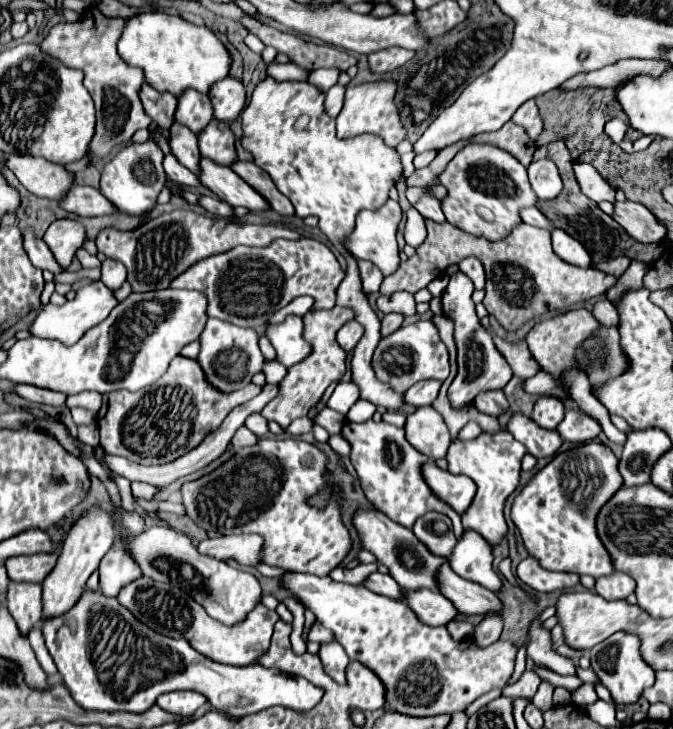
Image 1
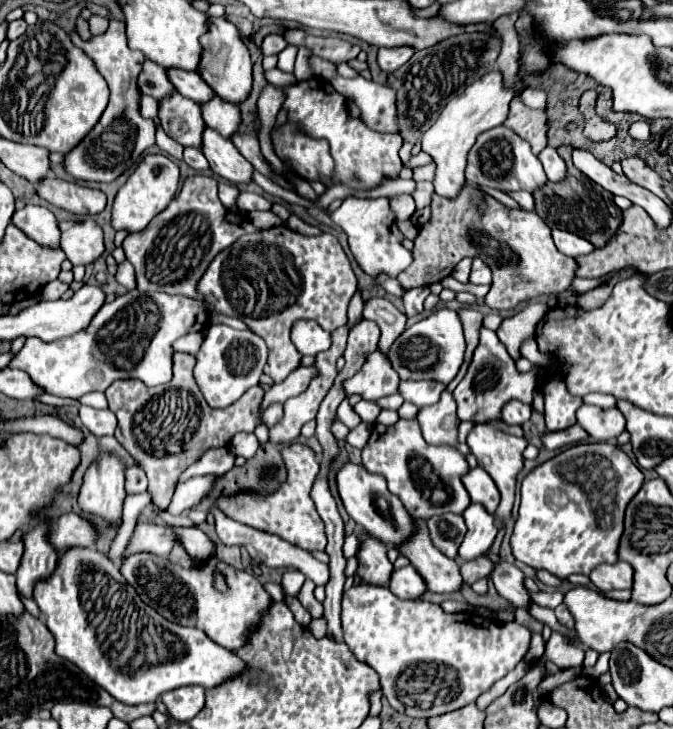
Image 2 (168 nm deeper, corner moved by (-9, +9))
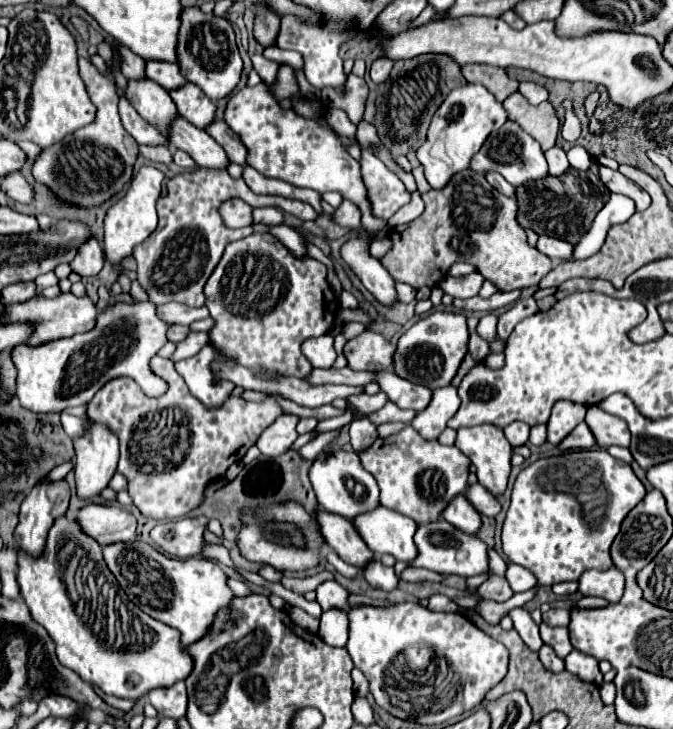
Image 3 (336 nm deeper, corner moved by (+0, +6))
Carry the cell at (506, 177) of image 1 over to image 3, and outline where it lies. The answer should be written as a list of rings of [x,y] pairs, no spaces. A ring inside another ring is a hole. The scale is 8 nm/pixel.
[[[506,121],[498,131],[492,131],[488,135],[488,141],[484,141],[484,145],[476,153],[476,157],[472,157],[470,169],[480,175],[484,175],[488,171],[496,171],[514,187],[524,185],[524,181],[542,179],[548,175],[548,165],[546,165],[540,145],[512,121]]]

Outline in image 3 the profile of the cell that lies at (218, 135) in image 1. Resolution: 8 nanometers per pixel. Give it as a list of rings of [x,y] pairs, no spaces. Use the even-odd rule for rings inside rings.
[[[188,83],[182,89],[170,91],[170,95],[178,107],[178,113],[198,129],[206,129],[214,121],[216,105],[196,85]]]

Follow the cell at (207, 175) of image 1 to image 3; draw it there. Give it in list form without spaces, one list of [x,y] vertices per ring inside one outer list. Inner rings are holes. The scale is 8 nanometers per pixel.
[[[176,117],[170,127],[170,141],[174,149],[182,149],[194,157],[198,167],[204,169],[220,169],[224,171],[230,163],[224,149],[202,129],[184,121],[184,117]]]

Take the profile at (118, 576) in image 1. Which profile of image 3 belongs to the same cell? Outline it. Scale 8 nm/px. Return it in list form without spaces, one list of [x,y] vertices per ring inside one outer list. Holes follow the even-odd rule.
[[[180,517],[178,521],[166,521],[158,523],[150,539],[154,545],[158,545],[164,553],[176,557],[176,559],[188,559],[194,555],[200,555],[200,549],[204,545],[204,527],[208,519],[204,517]]]

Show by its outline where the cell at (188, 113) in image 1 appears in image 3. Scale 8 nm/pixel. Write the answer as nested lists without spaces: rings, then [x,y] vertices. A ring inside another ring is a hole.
[[[148,61],[146,63],[146,77],[162,85],[166,91],[178,89],[180,85],[186,85],[184,75],[180,73],[180,67],[176,63],[164,63],[164,61]]]

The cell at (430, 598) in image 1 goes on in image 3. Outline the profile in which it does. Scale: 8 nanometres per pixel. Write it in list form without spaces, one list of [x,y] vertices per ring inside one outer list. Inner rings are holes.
[[[374,559],[372,565],[368,565],[368,567],[364,569],[364,577],[366,577],[366,581],[368,581],[374,589],[394,591],[394,589],[398,587],[398,577],[396,577],[394,569],[382,565],[378,559]]]

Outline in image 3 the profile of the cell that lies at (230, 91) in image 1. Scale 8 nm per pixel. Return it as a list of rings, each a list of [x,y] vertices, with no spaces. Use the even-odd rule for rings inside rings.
[[[198,7],[182,9],[182,25],[178,37],[178,67],[182,75],[198,85],[212,101],[228,97],[242,75],[242,59],[234,41],[232,25],[224,17],[214,17],[212,13],[202,13]]]

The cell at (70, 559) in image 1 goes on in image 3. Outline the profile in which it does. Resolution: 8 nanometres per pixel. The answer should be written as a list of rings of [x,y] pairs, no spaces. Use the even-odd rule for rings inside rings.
[[[94,423],[84,437],[74,439],[76,461],[76,495],[80,499],[92,499],[100,495],[116,473],[118,463],[118,439],[100,423]]]

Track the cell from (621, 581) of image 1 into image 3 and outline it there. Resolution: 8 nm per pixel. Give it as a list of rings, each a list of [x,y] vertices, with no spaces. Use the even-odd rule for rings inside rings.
[[[610,567],[606,571],[592,569],[582,573],[578,585],[584,595],[596,595],[608,599],[610,603],[618,603],[624,593],[624,575],[616,567]]]

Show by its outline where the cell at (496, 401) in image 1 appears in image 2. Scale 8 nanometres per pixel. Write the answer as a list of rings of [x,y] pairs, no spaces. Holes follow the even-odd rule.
[[[509,402],[503,410],[503,422],[505,424],[525,424],[531,418],[531,406],[525,406],[523,402]]]

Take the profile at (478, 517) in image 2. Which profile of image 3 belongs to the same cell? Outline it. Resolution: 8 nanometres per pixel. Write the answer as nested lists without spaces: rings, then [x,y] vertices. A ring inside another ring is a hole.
[[[456,495],[452,499],[452,503],[444,509],[442,517],[468,535],[476,535],[482,527],[480,513],[476,513],[476,509],[468,503],[468,499],[464,495]]]

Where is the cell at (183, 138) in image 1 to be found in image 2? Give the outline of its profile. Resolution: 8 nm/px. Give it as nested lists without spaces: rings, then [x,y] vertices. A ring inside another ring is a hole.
[[[173,90],[169,96],[159,100],[159,120],[163,132],[183,146],[201,146],[201,134],[205,122],[201,122],[201,108]]]

